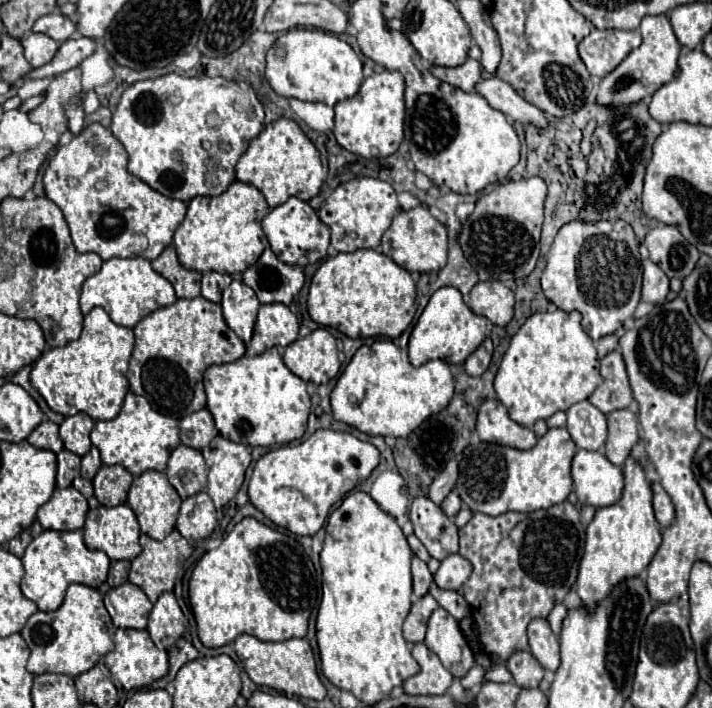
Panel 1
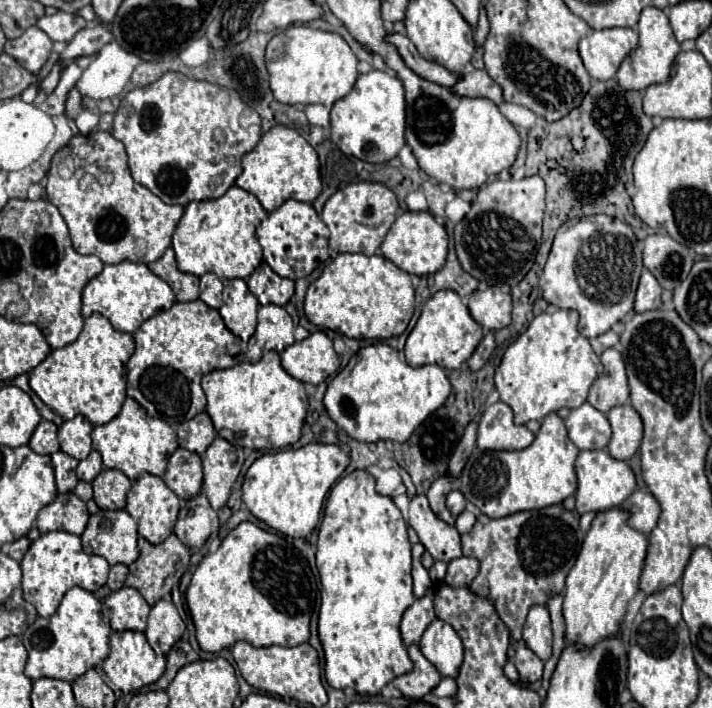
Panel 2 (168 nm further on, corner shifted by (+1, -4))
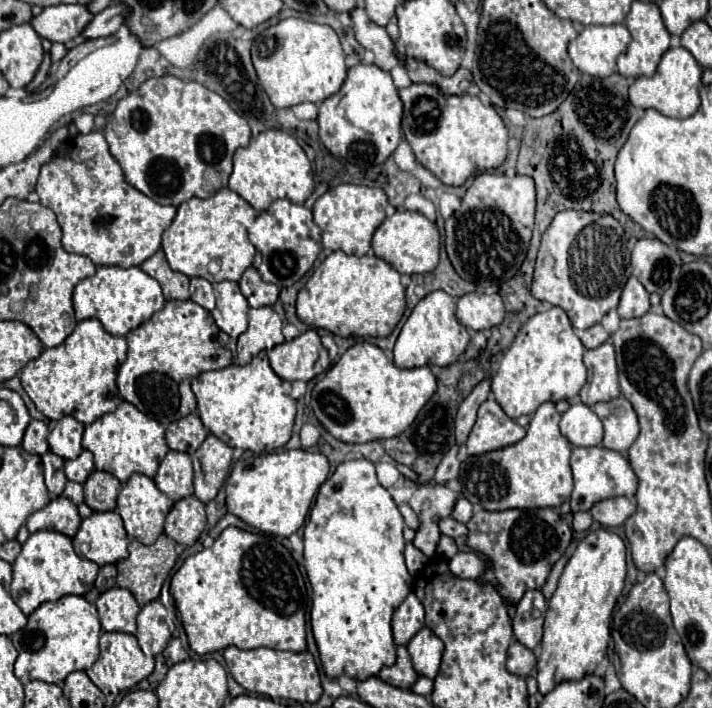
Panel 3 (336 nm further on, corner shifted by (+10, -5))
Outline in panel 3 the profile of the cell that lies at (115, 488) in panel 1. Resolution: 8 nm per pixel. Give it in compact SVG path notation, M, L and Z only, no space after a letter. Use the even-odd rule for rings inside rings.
M94 470L88 476L88 480L84 482L86 504L92 510L114 510L120 488L122 488L122 484L116 476L108 474L108 472Z

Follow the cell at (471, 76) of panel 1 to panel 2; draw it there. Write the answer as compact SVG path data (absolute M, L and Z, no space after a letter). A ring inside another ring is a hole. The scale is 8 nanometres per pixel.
M391 31L391 33L385 35L385 41L391 43L391 45L395 45L395 49L397 49L397 53L401 55L403 63L405 63L413 73L417 73L419 77L423 77L423 79L427 79L427 81L433 81L433 83L437 83L437 85L443 85L443 87L451 87L453 81L457 81L459 75L447 71L443 65L437 65L437 63L433 63L433 61L423 59L423 57L417 53L415 45L413 45L405 35Z

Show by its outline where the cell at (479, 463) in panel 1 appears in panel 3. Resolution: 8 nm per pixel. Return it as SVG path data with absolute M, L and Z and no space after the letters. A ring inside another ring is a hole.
M546 402L536 410L534 418L530 420L528 432L520 442L494 450L494 452L480 454L480 456L468 456L460 468L462 496L474 506L482 506L488 512L500 512L500 510L510 510L510 508L520 508L520 510L522 508L548 508L548 506L558 508L562 502L566 502L572 492L572 472L568 464L572 446L560 434L558 422L560 422L560 414L556 412L552 402Z

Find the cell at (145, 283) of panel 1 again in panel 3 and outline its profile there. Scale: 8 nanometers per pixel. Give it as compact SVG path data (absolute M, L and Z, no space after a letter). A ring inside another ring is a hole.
M98 266L96 274L74 288L76 320L96 318L112 336L126 336L166 304L160 284L140 268Z

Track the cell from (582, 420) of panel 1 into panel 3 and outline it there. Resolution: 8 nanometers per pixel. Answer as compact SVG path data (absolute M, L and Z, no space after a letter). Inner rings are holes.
M574 402L560 420L560 432L572 446L600 446L602 422L594 410L582 402Z

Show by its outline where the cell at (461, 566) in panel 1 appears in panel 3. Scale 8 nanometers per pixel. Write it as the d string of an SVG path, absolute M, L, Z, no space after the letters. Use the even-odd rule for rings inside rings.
M458 552L450 562L450 572L456 578L478 578L484 572L484 560L476 552Z

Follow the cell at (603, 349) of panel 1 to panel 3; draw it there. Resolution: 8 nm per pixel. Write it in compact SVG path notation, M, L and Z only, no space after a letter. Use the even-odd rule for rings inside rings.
M596 324L596 326L580 332L580 340L586 348L596 348L608 340L608 332L600 324Z

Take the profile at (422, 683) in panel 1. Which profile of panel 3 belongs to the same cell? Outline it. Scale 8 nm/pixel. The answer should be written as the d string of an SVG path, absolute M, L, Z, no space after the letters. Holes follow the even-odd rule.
M398 646L396 664L388 666L388 668L382 668L378 678L396 686L396 688L402 688L402 690L410 690L414 686L414 682L418 680L418 674L412 666L412 660L410 660L410 654L408 654L406 646Z

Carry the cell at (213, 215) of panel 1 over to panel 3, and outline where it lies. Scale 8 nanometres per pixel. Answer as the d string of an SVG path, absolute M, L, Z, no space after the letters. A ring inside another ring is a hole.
M222 188L206 200L192 198L178 206L174 222L162 234L162 250L170 268L190 278L200 276L212 284L224 280L238 282L254 260L254 246L246 234L248 224L254 220L256 210L234 190Z

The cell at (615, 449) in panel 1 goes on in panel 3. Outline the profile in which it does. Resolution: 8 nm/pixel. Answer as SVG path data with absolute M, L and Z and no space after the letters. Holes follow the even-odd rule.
M614 398L610 402L600 402L594 406L596 416L604 424L604 446L626 454L632 442L638 438L638 418L632 404L626 398Z

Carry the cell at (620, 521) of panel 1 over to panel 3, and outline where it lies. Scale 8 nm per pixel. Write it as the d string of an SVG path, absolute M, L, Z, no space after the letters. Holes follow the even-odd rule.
M590 530L568 558L558 588L548 600L542 656L538 660L538 690L550 692L558 682L592 674L604 658L610 640L612 610L626 584L626 544L610 530Z

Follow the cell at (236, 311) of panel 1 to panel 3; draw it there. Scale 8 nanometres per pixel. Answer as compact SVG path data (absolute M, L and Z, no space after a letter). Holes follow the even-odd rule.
M218 282L216 284L216 308L212 312L216 326L238 338L248 326L248 300L240 294L238 282Z

